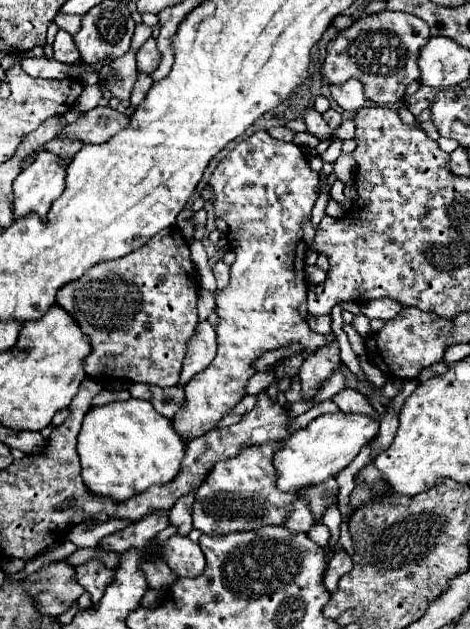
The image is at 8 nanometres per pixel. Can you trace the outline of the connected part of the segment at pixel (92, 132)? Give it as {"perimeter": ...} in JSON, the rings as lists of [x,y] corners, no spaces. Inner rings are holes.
{"perimeter":[[[95,107],[83,113],[73,125],[67,125],[61,133],[73,135],[83,143],[105,143],[113,133],[129,125],[129,115],[113,111],[111,107]]]}

